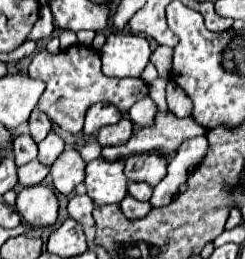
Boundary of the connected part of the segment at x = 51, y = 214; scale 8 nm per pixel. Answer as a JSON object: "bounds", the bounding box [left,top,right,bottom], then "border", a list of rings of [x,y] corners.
{"bounds":[17,185,57,227],"border":[[[33,185],[21,189],[17,197],[17,213],[33,227],[49,227],[57,219],[57,197],[45,185]]]}

